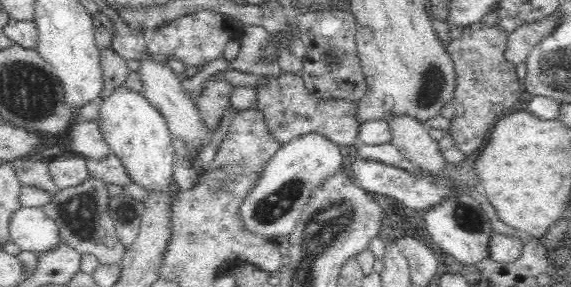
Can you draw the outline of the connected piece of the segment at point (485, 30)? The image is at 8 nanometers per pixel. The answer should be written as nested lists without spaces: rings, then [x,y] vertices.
[[[472,25],[467,33],[447,43],[447,52],[456,68],[458,81],[455,87],[453,105],[455,118],[450,121],[450,135],[457,149],[465,156],[475,153],[488,142],[490,132],[497,121],[519,103],[521,81],[516,73],[516,65],[505,58],[508,33],[499,25]]]

